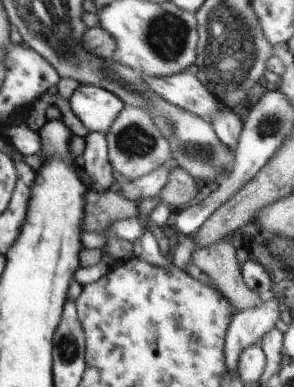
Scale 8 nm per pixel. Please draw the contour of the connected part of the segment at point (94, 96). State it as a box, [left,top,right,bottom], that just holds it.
[68,84,125,134]

